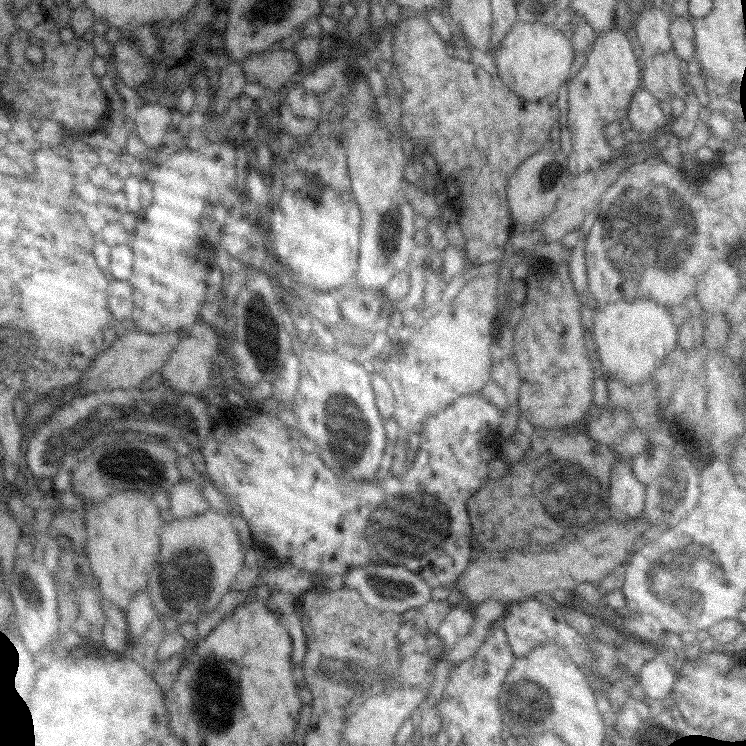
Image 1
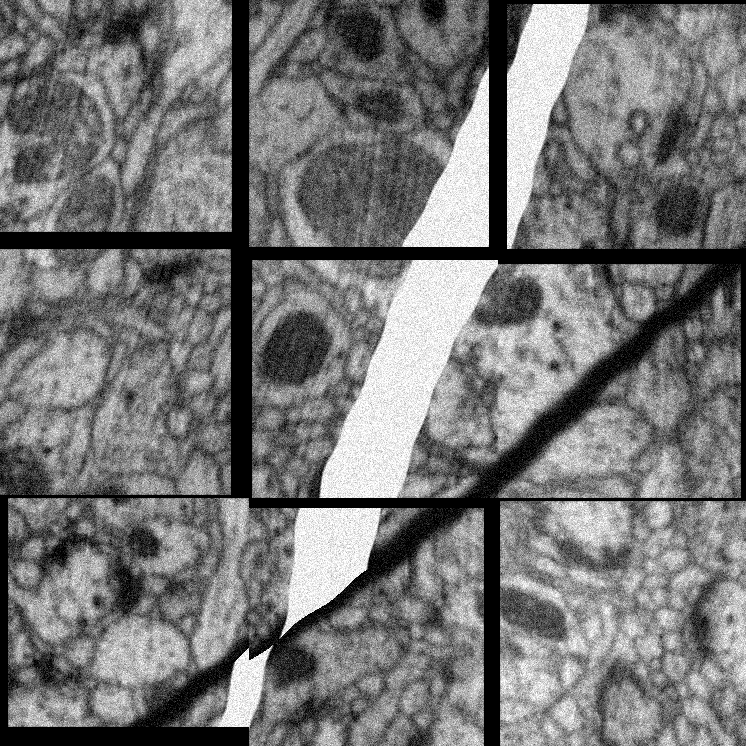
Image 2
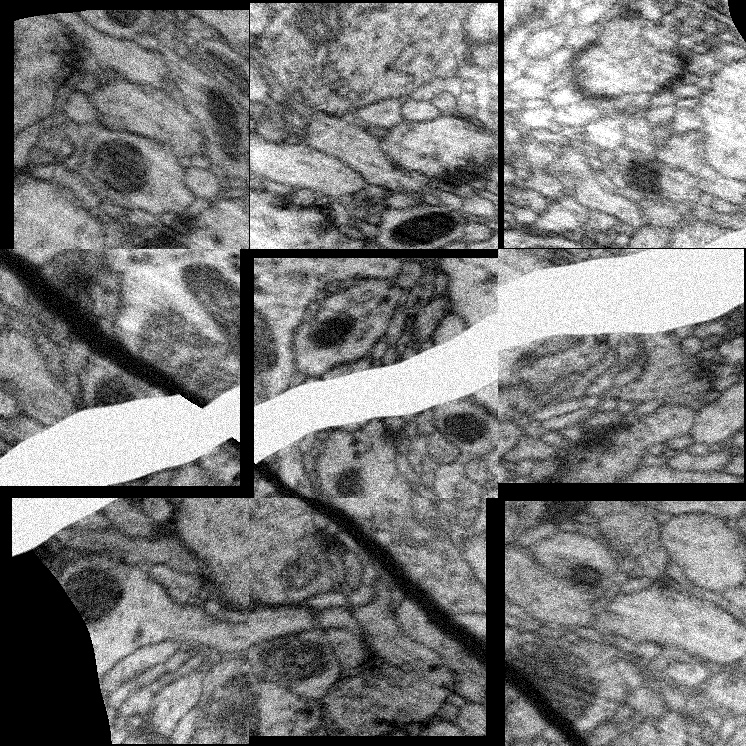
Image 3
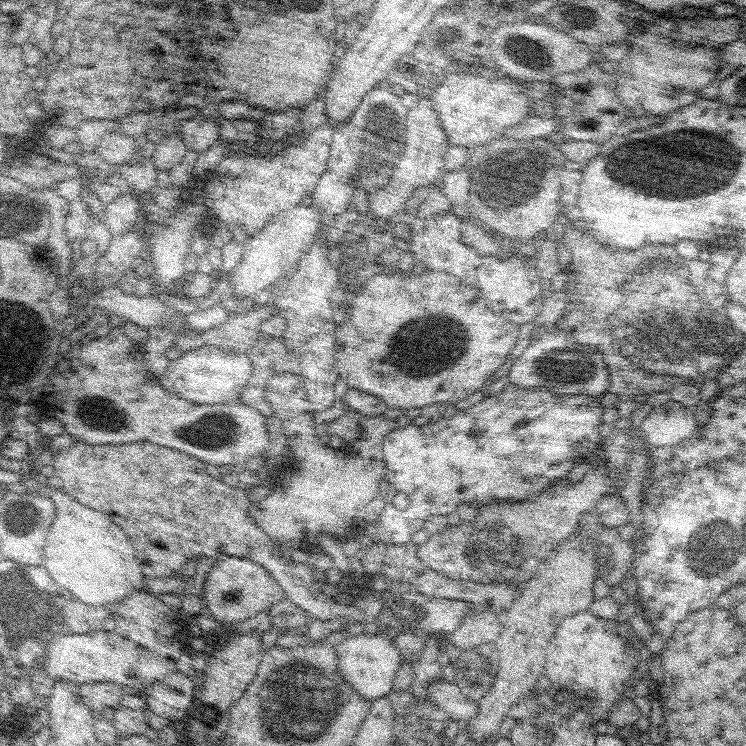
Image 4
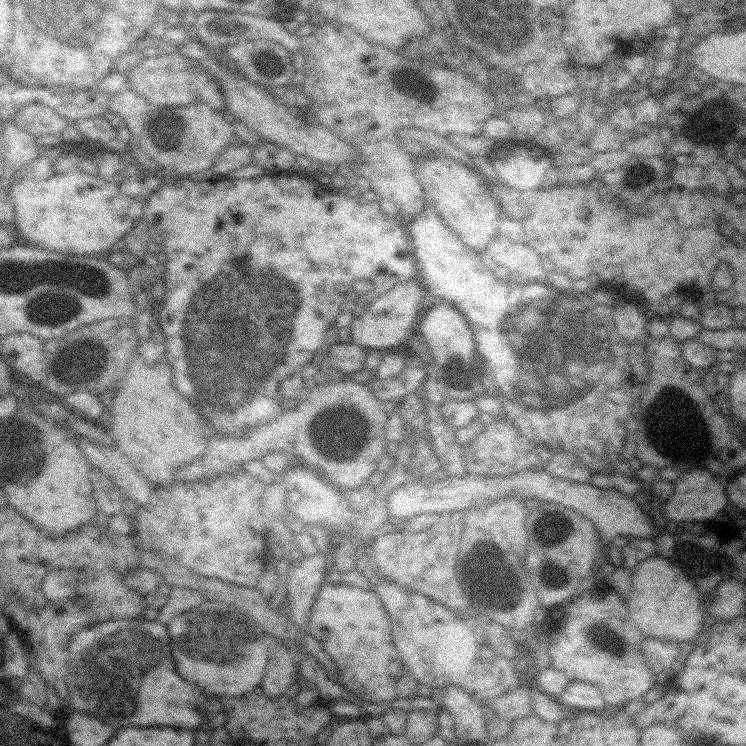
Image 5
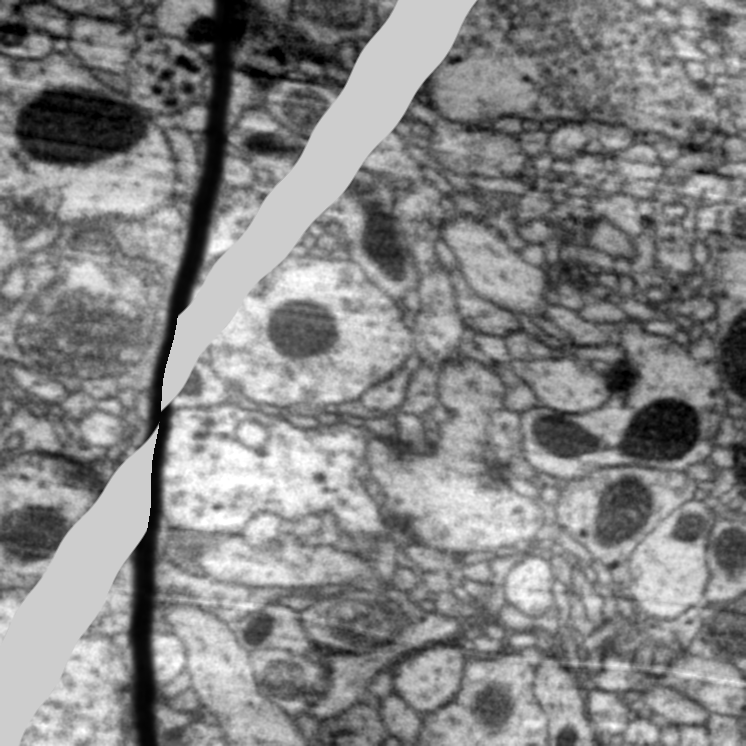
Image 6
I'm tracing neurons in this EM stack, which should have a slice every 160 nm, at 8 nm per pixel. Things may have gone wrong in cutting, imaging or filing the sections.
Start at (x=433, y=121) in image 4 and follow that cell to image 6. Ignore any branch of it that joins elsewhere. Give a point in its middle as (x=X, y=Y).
(x=361, y=200)

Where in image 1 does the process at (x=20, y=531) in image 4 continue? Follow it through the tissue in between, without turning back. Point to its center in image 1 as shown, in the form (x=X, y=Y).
(x=471, y=11)

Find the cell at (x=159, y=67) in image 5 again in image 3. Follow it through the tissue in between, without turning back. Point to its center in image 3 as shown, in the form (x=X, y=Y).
(x=143, y=110)

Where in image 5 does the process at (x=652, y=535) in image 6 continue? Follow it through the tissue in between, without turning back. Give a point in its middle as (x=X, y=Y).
(x=663, y=602)

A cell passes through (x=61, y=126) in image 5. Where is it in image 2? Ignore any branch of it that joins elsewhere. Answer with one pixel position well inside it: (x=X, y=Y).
(x=721, y=50)

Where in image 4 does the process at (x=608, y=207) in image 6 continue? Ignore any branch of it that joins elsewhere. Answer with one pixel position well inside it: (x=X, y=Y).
(x=123, y=215)

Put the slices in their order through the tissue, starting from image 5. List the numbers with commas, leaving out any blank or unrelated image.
5, 2, 3, 1, 4, 6

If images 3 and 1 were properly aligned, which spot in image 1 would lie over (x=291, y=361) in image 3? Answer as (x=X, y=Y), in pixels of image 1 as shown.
(x=367, y=463)

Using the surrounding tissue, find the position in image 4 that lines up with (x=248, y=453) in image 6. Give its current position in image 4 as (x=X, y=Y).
(x=479, y=450)

